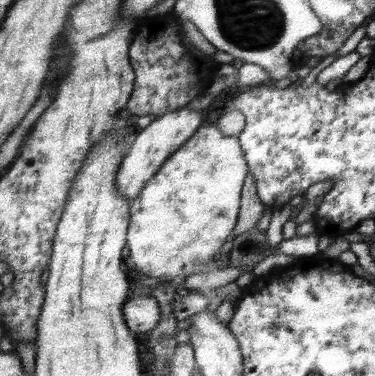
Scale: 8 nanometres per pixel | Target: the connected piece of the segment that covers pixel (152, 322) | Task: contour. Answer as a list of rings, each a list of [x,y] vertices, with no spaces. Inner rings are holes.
[[[132,296],[126,300],[123,309],[126,325],[132,331],[135,331],[135,335],[140,332],[149,333],[161,320],[160,306],[158,305],[157,299],[153,296]]]

